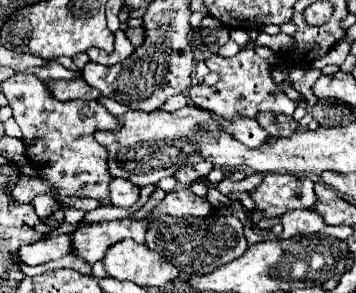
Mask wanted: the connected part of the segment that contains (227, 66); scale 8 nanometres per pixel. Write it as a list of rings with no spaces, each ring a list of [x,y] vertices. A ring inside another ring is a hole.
[[[241,49],[235,57],[214,54],[205,60],[205,64],[211,72],[219,75],[219,81],[211,87],[193,85],[189,89],[189,99],[195,107],[205,107],[205,109],[221,115],[223,119],[235,119],[235,117],[255,119],[255,115],[261,111],[293,115],[295,103],[271,79],[273,67],[265,59],[261,59],[253,49]]]

